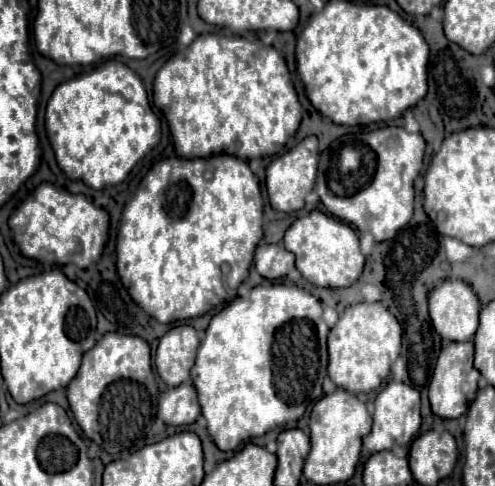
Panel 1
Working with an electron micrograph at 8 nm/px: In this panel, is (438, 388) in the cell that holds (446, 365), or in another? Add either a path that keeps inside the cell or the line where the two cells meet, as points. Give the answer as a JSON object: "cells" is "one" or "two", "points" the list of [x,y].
{"cells":"one","points":[[439,377]]}

